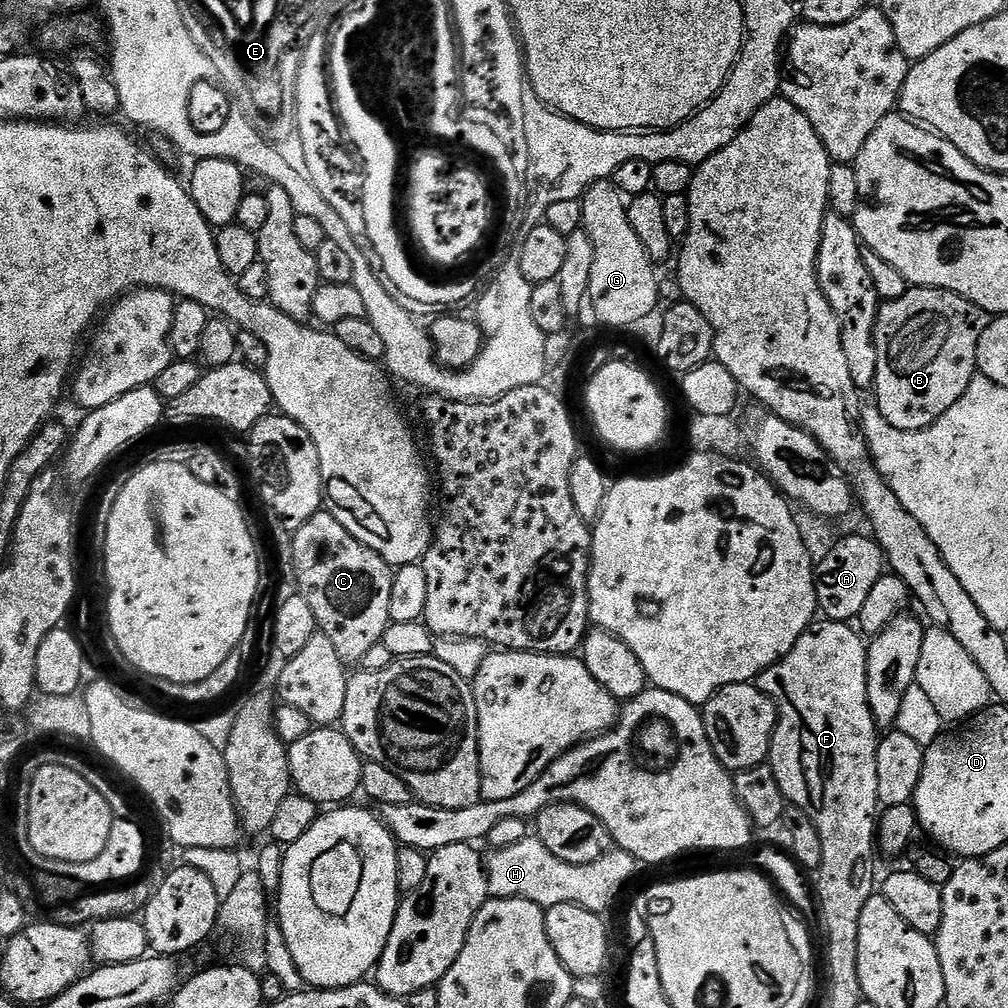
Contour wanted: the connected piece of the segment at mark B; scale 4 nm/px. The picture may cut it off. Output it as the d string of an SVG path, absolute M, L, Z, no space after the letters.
M912 286L906 294L902 294L902 298L881 303L874 334L878 350L874 403L882 418L898 430L922 430L938 422L938 418L942 418L942 414L946 414L946 410L950 410L962 394L966 394L966 386L970 386L978 374L976 355L985 323L985 313L978 306L944 288Z

